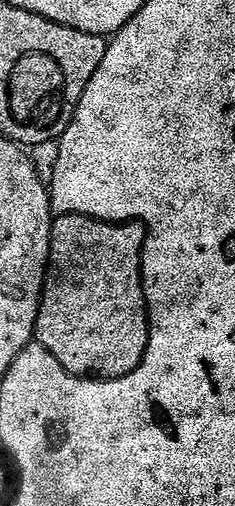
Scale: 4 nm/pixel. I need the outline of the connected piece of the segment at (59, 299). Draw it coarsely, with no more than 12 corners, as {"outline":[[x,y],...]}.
{"outline":[[142,221],[52,222],[35,340],[76,377],[140,366]]}

